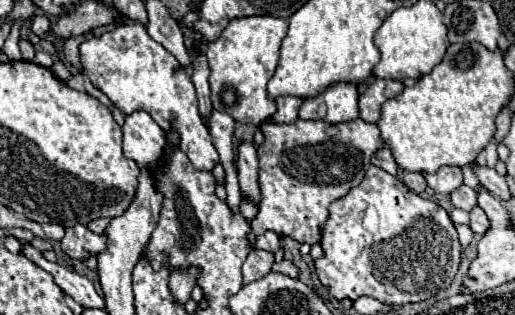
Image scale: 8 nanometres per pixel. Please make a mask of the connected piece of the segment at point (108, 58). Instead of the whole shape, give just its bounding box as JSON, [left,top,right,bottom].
[81,20,219,172]

